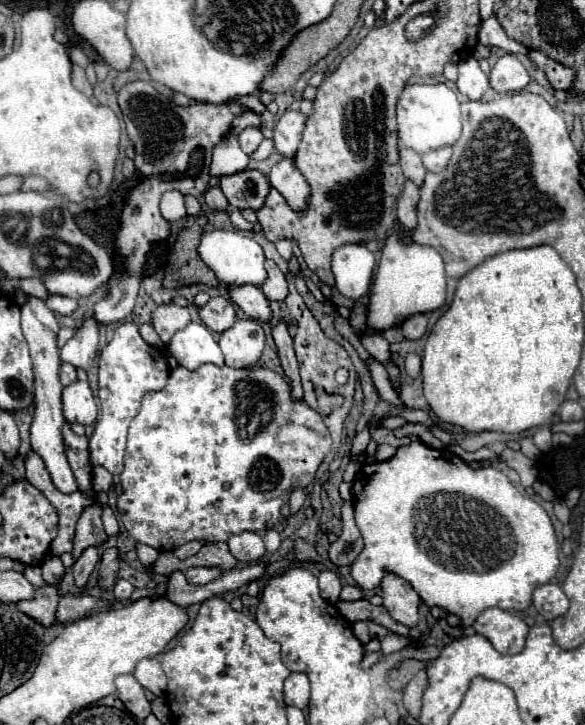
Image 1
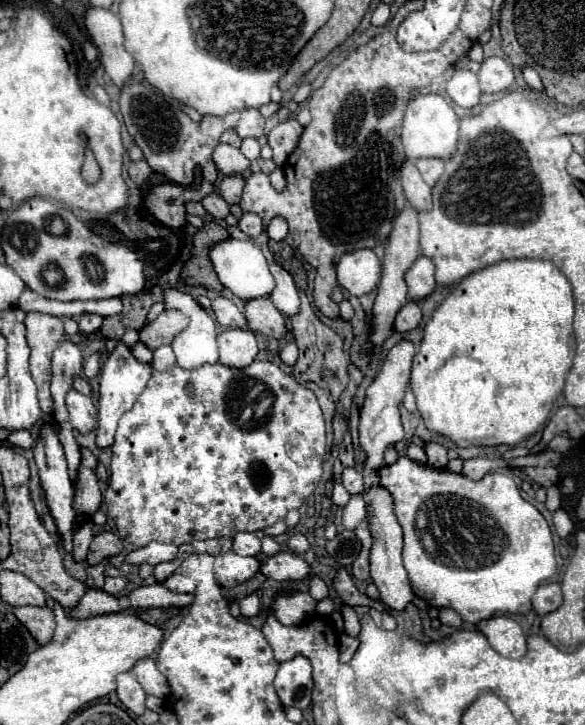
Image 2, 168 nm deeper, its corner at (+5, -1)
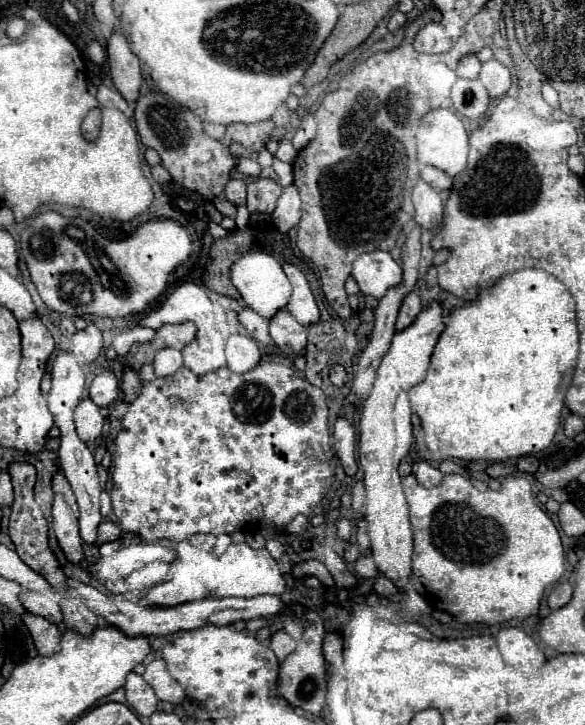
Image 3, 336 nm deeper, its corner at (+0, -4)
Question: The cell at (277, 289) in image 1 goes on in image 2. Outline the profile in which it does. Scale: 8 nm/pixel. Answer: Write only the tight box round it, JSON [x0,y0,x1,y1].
[269,264,299,316]

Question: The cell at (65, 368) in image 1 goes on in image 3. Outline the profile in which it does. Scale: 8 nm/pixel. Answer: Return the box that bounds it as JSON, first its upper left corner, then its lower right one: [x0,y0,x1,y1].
[88,371,118,407]

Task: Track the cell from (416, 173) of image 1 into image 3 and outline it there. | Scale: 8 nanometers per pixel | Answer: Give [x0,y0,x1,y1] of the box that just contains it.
[412,179,442,229]

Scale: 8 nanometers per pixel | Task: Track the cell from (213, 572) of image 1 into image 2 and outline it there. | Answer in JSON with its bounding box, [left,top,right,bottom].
[163,574,195,594]

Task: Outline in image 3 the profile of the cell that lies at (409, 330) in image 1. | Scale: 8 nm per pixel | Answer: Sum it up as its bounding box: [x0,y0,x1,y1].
[396,293,422,331]

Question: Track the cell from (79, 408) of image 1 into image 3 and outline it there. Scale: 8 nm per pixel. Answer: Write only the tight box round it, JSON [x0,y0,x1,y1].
[74,397,104,443]

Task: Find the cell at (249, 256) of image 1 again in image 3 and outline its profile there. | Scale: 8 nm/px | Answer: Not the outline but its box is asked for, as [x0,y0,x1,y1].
[230,251,292,317]

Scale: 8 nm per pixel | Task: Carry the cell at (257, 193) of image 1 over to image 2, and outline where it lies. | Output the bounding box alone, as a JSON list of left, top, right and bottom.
[219,176,245,204]

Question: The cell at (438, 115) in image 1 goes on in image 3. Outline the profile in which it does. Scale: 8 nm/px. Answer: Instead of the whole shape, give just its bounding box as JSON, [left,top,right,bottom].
[416,107,468,175]

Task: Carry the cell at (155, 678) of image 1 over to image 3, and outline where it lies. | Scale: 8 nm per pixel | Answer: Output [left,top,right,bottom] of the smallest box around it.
[140,659,186,705]

